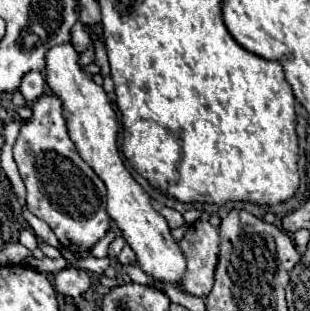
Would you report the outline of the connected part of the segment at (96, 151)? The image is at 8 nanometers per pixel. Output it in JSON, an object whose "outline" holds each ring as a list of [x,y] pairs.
{"outline":[[[71,41],[51,47],[45,53],[45,81],[51,91],[63,101],[63,117],[69,129],[69,137],[75,143],[81,159],[103,179],[107,187],[107,213],[135,251],[139,267],[155,281],[181,287],[187,265],[185,255],[179,243],[173,239],[163,215],[151,207],[149,195],[127,171],[117,147],[117,115],[103,87],[99,87],[93,77],[79,65],[79,53],[75,51]]]}

